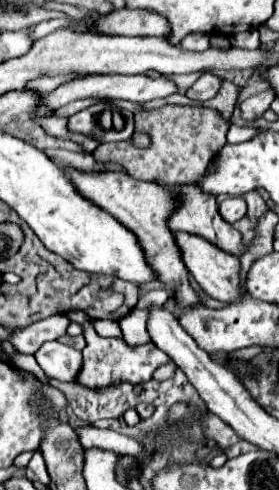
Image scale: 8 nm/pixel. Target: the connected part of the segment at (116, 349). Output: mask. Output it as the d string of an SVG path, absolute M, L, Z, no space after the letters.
M66 310L64 314L70 320L80 322L80 326L84 330L82 334L86 336L86 348L82 350L84 364L82 364L82 370L78 374L78 384L82 384L86 388L102 388L102 386L110 386L110 384L118 384L118 382L130 382L130 384L148 382L156 368L170 362L170 358L160 348L156 348L154 342L130 348L130 346L124 344L122 338L102 338L102 336L98 336L94 326L92 326L92 318L88 318L88 314L84 314L82 310Z

